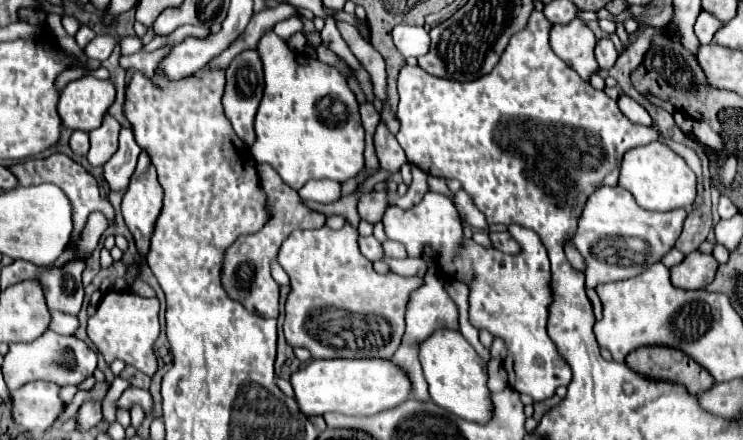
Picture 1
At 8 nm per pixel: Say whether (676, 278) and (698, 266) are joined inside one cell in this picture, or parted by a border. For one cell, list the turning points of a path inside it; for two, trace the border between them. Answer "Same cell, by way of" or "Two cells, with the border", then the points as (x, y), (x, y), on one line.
Same cell, by way of (691, 282)

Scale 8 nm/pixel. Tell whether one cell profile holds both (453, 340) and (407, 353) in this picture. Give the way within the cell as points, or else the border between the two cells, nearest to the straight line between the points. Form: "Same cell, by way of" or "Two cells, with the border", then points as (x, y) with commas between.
Two cells, with the border (430, 400), (428, 383), (424, 380), (424, 373), (418, 358), (418, 344), (437, 329), (449, 328), (458, 330)

